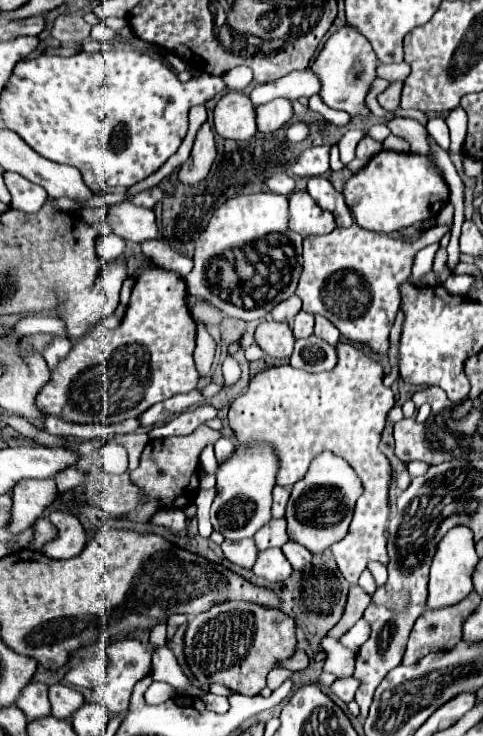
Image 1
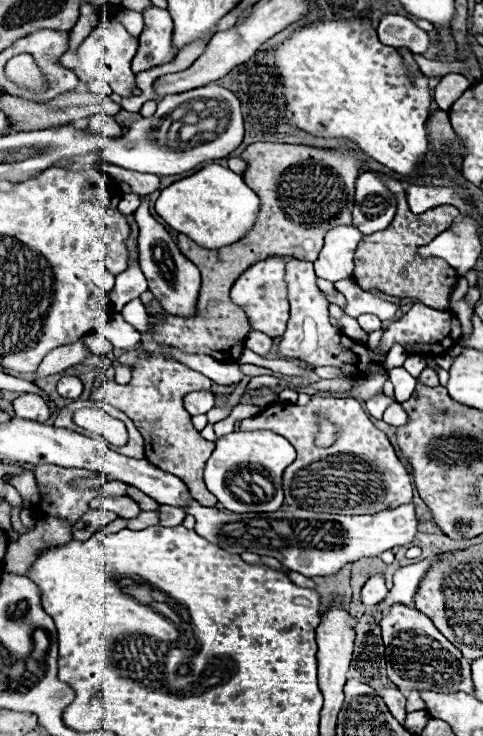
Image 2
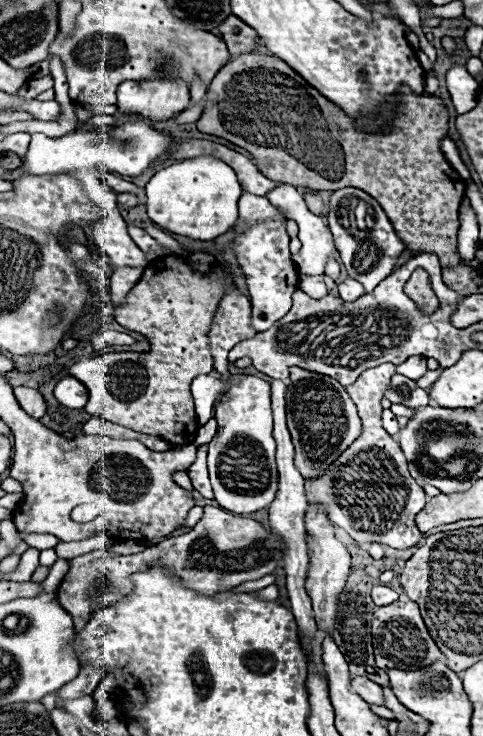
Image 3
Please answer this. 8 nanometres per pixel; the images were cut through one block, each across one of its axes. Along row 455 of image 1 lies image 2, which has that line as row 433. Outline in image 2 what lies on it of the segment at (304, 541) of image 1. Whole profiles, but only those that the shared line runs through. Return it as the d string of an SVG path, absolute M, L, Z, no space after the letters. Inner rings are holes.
M322 420L322 422L320 422L320 432L318 432L318 436L316 436L316 444L326 448L326 446L330 446L334 440L336 440L336 426L330 424L328 420Z

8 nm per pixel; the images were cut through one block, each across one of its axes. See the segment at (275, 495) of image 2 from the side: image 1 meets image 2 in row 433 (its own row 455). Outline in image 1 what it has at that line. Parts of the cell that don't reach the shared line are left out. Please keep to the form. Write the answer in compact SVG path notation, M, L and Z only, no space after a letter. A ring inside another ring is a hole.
M258 444L252 448L236 446L234 454L216 472L216 498L212 504L212 526L216 532L224 534L226 540L252 538L272 516L272 488L276 484L278 460L268 444Z

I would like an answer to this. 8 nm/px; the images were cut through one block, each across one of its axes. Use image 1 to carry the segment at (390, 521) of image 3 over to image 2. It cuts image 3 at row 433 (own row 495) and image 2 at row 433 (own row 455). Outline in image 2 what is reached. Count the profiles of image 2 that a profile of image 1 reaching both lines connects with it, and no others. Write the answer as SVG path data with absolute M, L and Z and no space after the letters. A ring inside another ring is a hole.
M314 396L306 406L276 402L264 408L258 416L244 418L240 430L272 430L288 438L296 448L298 456L294 464L284 470L282 480L284 502L288 506L332 514L374 514L412 502L414 488L410 474L396 456L386 434L370 422L370 416L354 398ZM320 416L338 426L338 438L328 448L318 448L314 444Z

